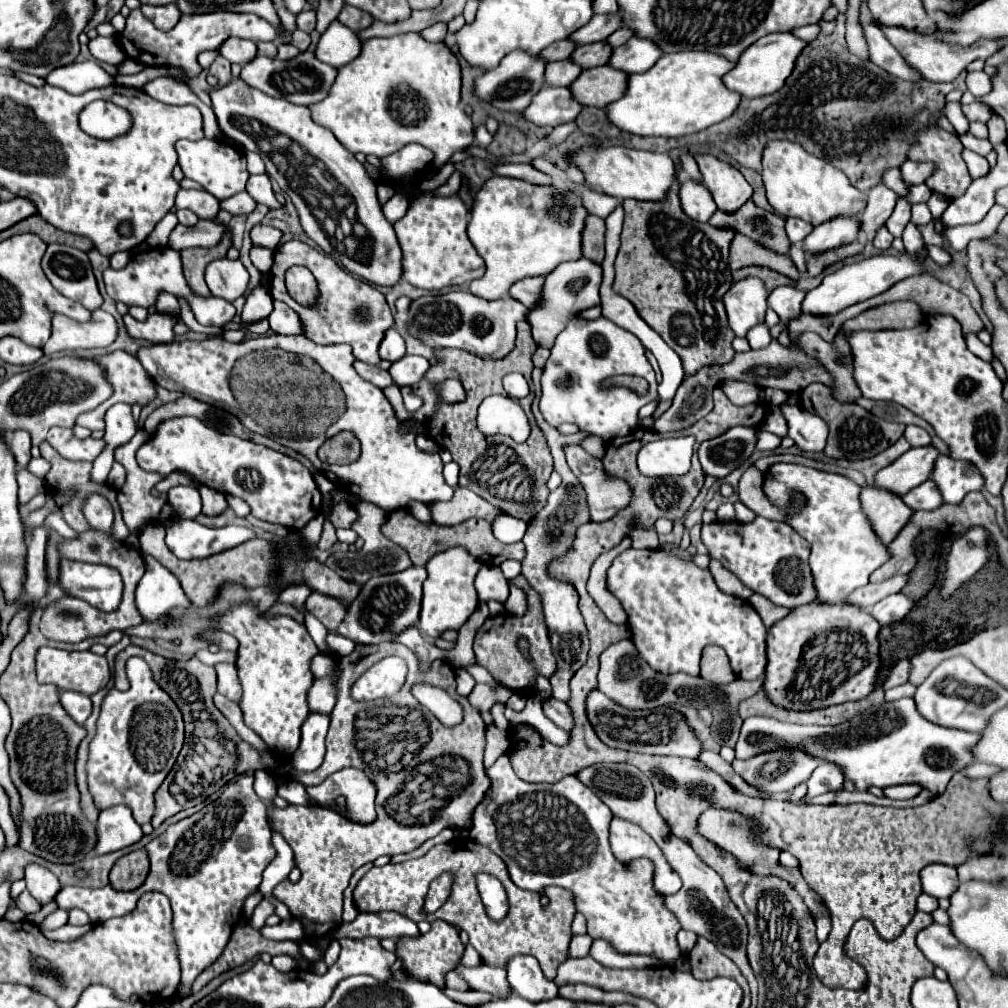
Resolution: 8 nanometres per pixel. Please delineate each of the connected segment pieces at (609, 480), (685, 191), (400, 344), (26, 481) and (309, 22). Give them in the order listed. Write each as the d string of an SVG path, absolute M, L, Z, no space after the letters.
M567 446L565 454L569 468L577 474L579 482L587 490L593 522L605 522L629 506L633 498L629 482L617 476L609 476L601 458L591 456L581 446Z
M695 180L679 182L679 202L683 206L683 212L697 222L707 222L717 210L707 186Z
M395 328L387 330L387 334L379 346L379 356L381 356L381 360L389 360L389 362L397 362L399 358L405 356L405 340L401 338L401 334Z
M19 470L17 472L17 482L19 482L19 502L27 504L33 496L47 492L47 484L43 478L37 478L29 470Z
M307 8L301 14L297 14L297 28L303 32L313 32L315 30L315 10Z

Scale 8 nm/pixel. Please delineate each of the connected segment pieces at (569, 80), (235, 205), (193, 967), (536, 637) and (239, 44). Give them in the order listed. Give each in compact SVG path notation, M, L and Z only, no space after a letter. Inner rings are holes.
M565 58L559 62L549 62L545 70L545 78L547 84L551 86L571 86L581 72L583 68L579 64L575 64L571 58Z
M239 192L221 202L221 208L229 210L231 214L251 214L255 210L255 206L257 206L257 202L247 192Z
M249 774L241 776L231 782L211 806L171 824L161 836L153 838L145 846L151 858L151 872L137 890L117 892L113 886L65 886L55 902L65 910L85 910L91 922L103 922L129 914L143 892L163 892L171 900L173 930L179 946L181 982L177 994L189 996L197 974L211 966L225 950L233 926L241 920L245 898L259 890L261 874L275 856L271 828L267 824L267 806L255 794L253 780Z
M523 574L509 580L509 584L521 588L527 594L527 610L525 610L523 616L513 616L513 614L507 614L507 612L497 614L497 616L489 616L475 636L475 660L477 660L479 666L487 668L501 682L505 682L513 692L521 692L523 696L535 696L535 692L537 692L535 678L539 674L545 676L545 678L551 678L551 674L557 668L557 660L553 660L553 652L551 652L551 646L549 646L551 644L549 642L549 630L543 622L543 610L541 610L539 594L529 586L529 582L525 580ZM519 638L527 638L531 656L525 658L521 654L521 650L517 646Z
M229 38L221 44L221 56L225 56L233 64L247 64L255 58L255 42L253 40L239 40L239 38Z

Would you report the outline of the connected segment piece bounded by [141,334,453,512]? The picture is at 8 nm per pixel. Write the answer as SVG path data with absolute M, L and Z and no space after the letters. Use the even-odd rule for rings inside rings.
M269 334L269 336L257 336L251 340L245 340L241 344L233 344L223 338L211 338L203 342L171 342L163 346L141 348L141 364L147 370L147 374L155 378L155 382L161 384L163 388L189 394L211 406L219 406L235 414L251 432L261 432L263 436L273 438L275 442L303 454L307 460L311 460L311 464L317 470L327 474L327 478L335 482L335 486L343 486L339 490L343 492L349 490L351 496L373 502L381 506L385 512L405 508L407 502L411 500L419 500L423 504L451 500L453 488L443 480L441 456L421 452L415 446L415 438L425 432L425 424L417 422L407 432L403 432L401 430L403 420L395 416L393 406L385 398L383 390L379 390L377 386L371 386L371 382L359 378L359 374L355 372L353 368L355 358L349 350L351 348L347 344L319 346L305 336ZM341 430L351 430L359 438L361 442L359 460L349 466L331 466L331 464L319 462L317 448L325 442L325 438L331 438Z

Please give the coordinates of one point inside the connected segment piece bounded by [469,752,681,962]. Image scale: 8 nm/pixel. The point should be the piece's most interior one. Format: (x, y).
(557, 834)

